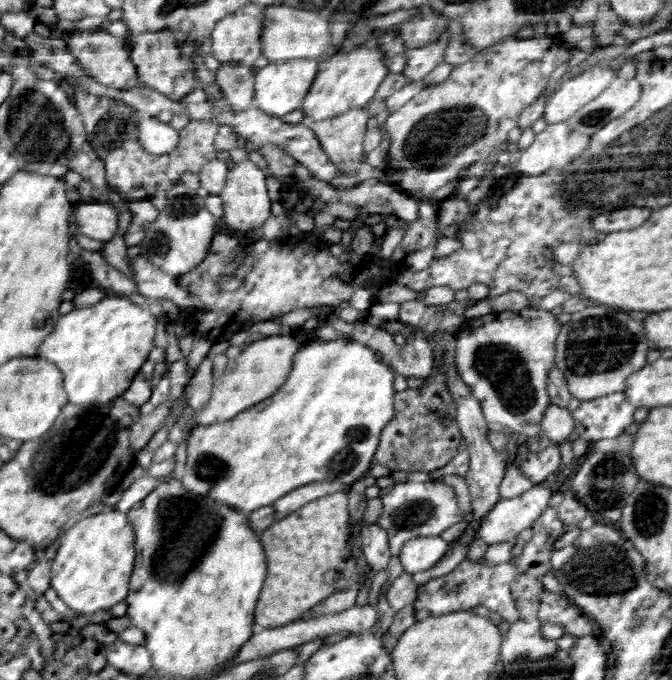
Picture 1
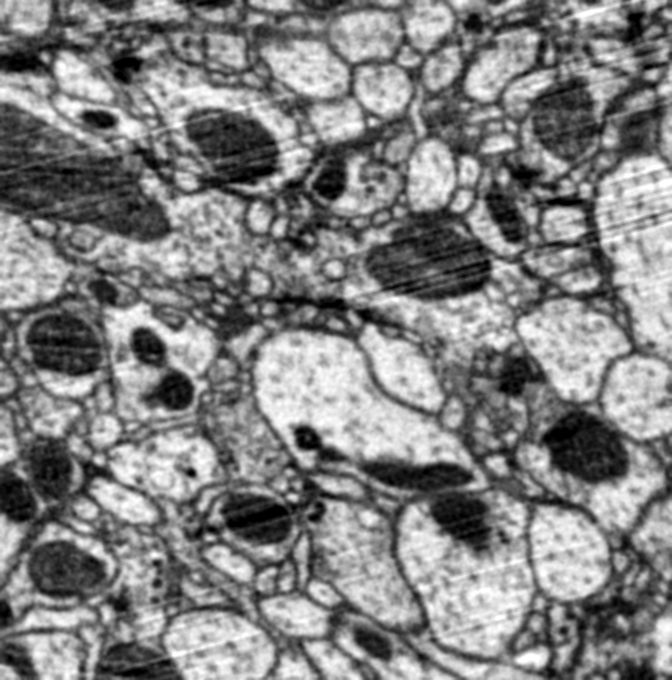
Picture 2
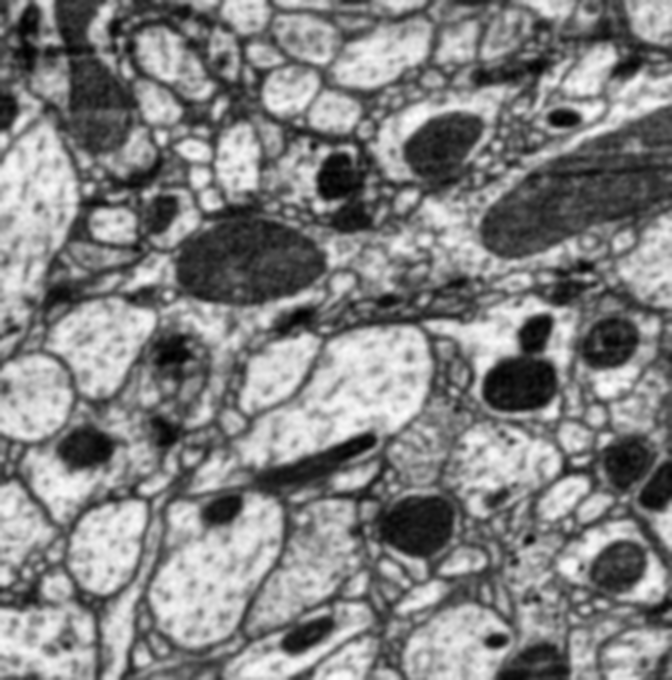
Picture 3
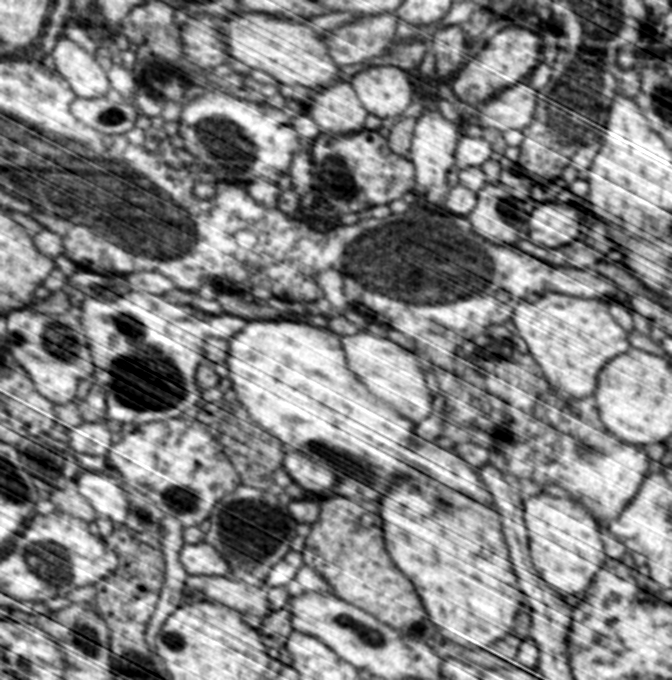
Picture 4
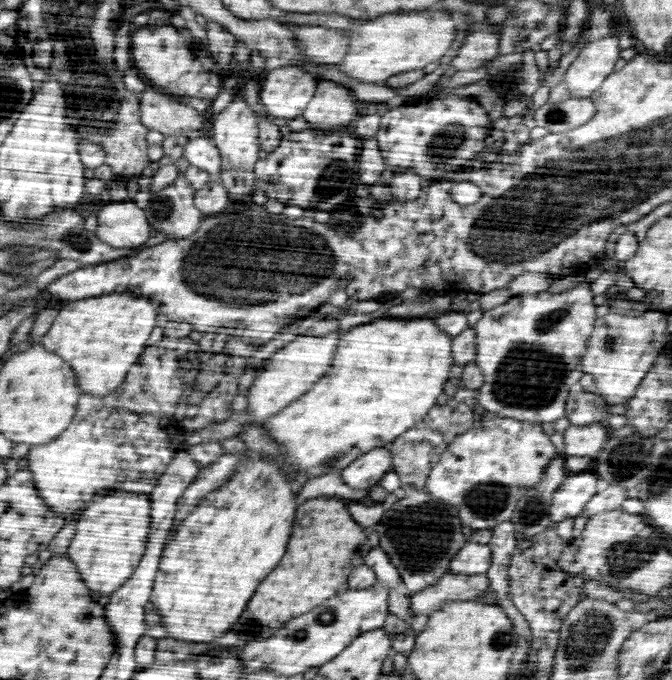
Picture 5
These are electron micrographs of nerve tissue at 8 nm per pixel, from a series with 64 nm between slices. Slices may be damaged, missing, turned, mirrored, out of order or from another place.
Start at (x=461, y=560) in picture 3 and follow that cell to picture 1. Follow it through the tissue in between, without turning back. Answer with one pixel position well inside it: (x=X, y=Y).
(x=420, y=555)

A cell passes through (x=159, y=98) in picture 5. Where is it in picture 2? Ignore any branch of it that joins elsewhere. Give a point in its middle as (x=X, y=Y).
(x=517, y=101)

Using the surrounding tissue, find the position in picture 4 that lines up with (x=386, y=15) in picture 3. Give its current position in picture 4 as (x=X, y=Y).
(x=285, y=15)

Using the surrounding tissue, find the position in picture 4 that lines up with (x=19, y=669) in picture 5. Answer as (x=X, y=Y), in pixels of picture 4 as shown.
(x=652, y=669)

